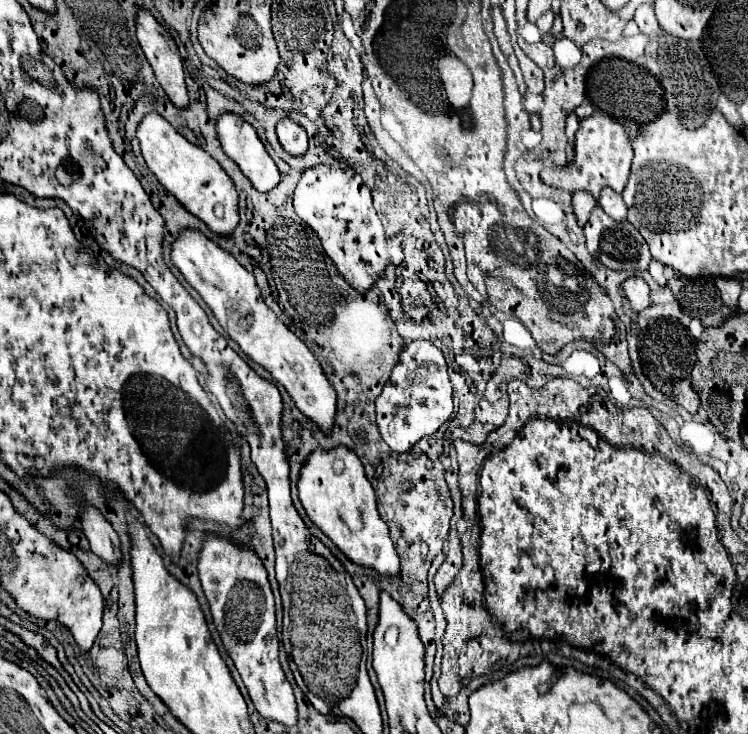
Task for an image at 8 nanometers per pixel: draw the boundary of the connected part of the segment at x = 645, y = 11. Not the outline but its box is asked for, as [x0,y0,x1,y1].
[634,4,660,36]

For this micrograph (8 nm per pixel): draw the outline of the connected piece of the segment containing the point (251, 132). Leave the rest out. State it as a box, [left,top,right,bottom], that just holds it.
[216,112,280,192]

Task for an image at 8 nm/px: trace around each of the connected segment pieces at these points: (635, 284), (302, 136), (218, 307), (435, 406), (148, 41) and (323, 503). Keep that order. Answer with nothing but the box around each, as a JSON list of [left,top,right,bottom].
[[622,276,650,312],[276,116,308,154],[170,228,336,432],[376,340,452,450],[136,6,188,108],[298,446,400,574]]

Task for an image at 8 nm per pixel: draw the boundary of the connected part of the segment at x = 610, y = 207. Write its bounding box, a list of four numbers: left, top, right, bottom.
[598,188,626,220]

